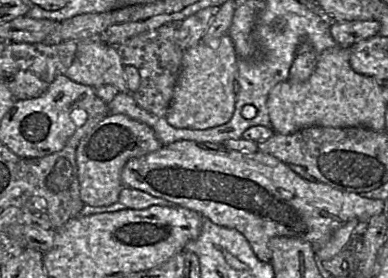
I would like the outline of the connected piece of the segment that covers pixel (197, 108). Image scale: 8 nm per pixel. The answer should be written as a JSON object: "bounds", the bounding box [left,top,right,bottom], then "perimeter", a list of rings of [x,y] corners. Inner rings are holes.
{"bounds":[165,33,239,130],"perimeter":[[[226,33],[214,44],[198,42],[184,51],[181,69],[174,87],[173,97],[165,115],[167,123],[176,128],[204,130],[227,123],[235,111],[235,96],[239,89],[236,81],[238,57],[231,37]]]}

